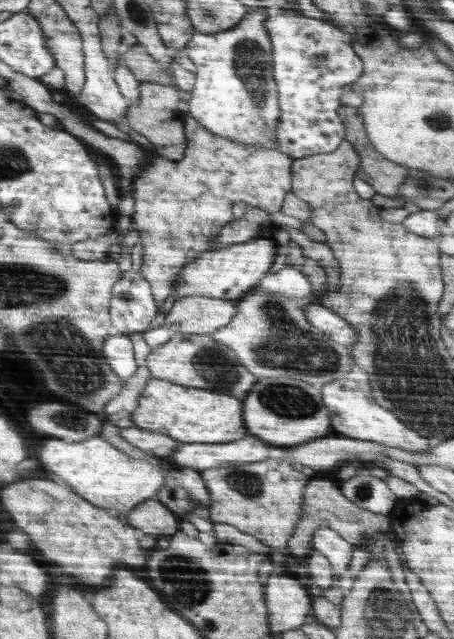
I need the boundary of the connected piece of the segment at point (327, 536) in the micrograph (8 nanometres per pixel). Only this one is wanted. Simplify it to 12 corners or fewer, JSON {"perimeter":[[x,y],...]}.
{"perimeter":[[329,527],[313,533],[318,550],[346,573],[354,546]]}

